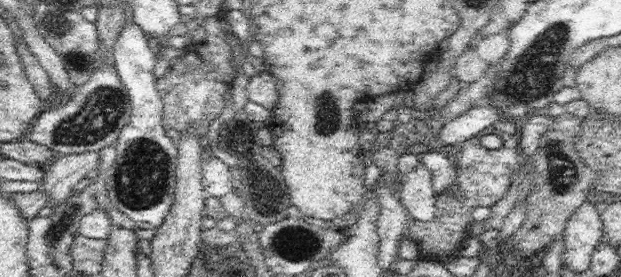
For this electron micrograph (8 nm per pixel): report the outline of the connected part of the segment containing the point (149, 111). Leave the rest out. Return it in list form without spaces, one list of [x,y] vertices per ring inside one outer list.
[[[134,21],[127,22],[122,29],[120,36],[116,39],[112,50],[114,67],[116,74],[120,76],[120,81],[126,86],[130,96],[130,122],[122,127],[115,144],[116,158],[112,166],[106,170],[107,196],[109,206],[116,207],[129,216],[135,222],[136,228],[158,228],[164,218],[168,216],[172,208],[172,196],[176,184],[176,145],[170,137],[166,135],[163,127],[163,106],[162,99],[158,95],[157,79],[153,70],[157,59],[148,47],[148,36],[138,27]]]

